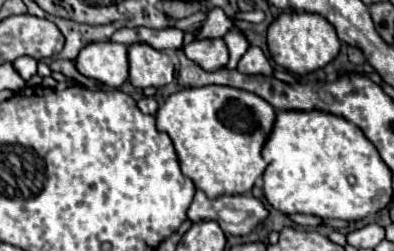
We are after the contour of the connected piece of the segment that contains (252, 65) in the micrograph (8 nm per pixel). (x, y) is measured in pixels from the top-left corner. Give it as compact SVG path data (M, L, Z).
M251 45L247 49L247 53L241 57L241 61L237 65L237 71L245 73L245 75L267 75L267 77L273 75L273 67L271 67L269 59L255 45Z

